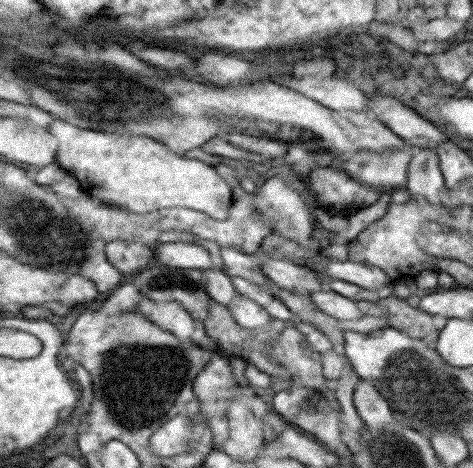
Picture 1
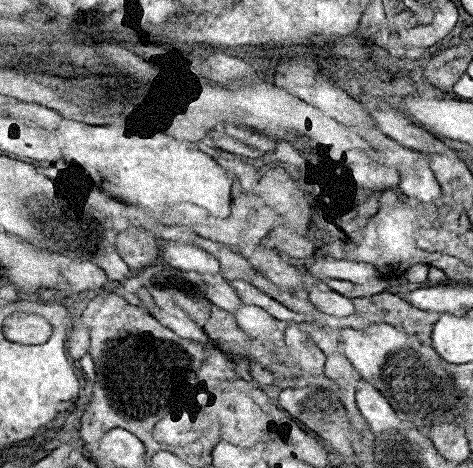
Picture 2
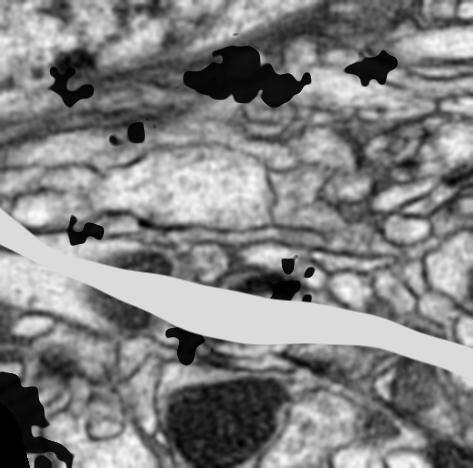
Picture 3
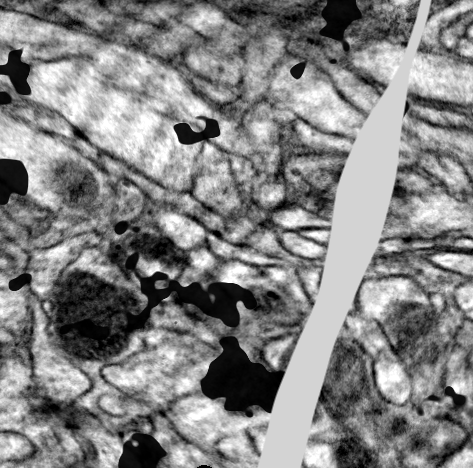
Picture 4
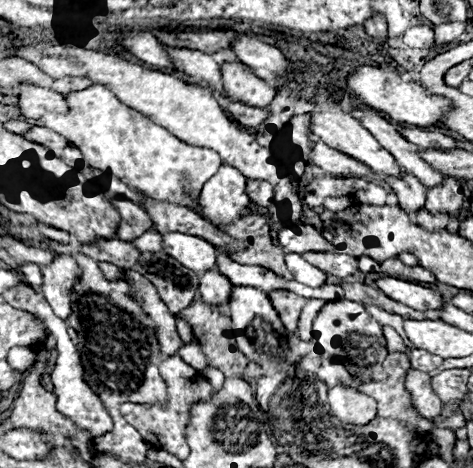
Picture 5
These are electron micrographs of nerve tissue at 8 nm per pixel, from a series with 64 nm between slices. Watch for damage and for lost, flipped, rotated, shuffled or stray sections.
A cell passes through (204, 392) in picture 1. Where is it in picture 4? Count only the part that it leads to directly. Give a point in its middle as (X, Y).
(161, 314)

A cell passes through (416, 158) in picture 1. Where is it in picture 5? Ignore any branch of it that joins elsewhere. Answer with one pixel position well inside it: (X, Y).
(412, 195)

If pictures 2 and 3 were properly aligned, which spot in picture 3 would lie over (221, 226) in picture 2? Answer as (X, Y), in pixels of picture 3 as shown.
(272, 211)

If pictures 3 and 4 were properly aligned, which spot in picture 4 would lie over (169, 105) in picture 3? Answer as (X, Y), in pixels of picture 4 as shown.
(101, 19)

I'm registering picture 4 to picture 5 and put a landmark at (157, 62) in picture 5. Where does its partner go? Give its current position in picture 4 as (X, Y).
(111, 34)

